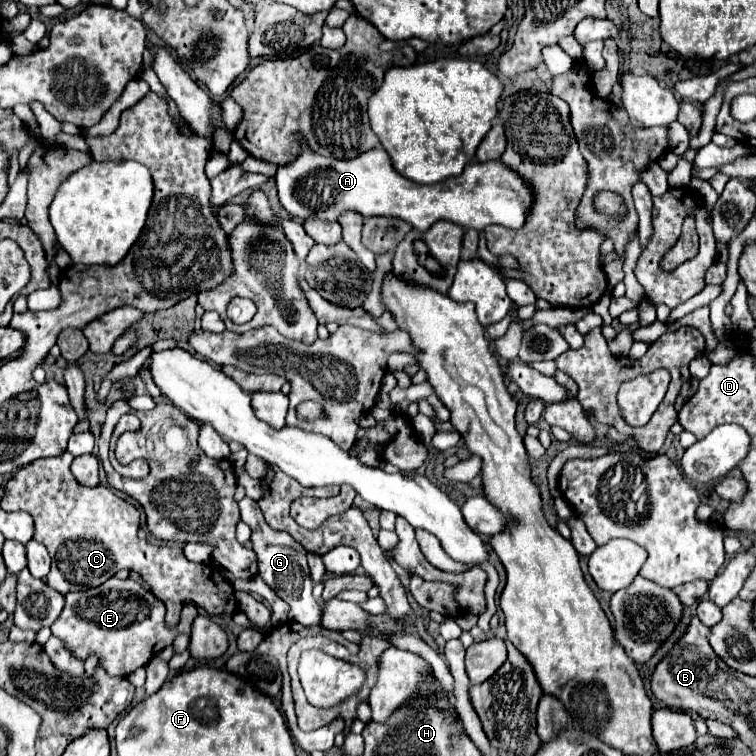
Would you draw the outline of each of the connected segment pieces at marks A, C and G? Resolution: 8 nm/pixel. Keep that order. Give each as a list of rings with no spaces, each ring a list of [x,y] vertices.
[[[295,133],[293,137],[299,143],[299,155],[295,161],[277,169],[275,181],[281,205],[299,221],[309,217],[339,221],[345,211],[355,211],[363,217],[393,215],[395,219],[405,219],[405,223],[417,231],[427,231],[437,221],[451,221],[477,231],[493,223],[519,229],[523,227],[525,213],[533,201],[531,187],[499,161],[469,163],[457,177],[433,185],[417,185],[393,169],[383,147],[373,147],[373,151],[357,155],[357,159],[343,161],[317,155],[301,133]]]
[[[65,451],[59,457],[37,459],[29,465],[21,467],[15,473],[15,477],[5,485],[7,493],[1,499],[1,509],[27,511],[33,517],[35,539],[47,547],[51,561],[53,561],[51,571],[47,575],[49,587],[57,589],[61,595],[67,595],[71,591],[85,591],[85,589],[97,587],[121,569],[133,569],[145,579],[145,583],[149,585],[153,595],[165,603],[167,627],[174,628],[178,625],[181,609],[185,603],[197,603],[207,613],[215,613],[215,615],[223,615],[223,613],[231,615],[237,611],[235,591],[219,567],[189,563],[183,554],[183,549],[179,546],[172,544],[151,545],[151,543],[139,539],[137,537],[139,511],[131,503],[117,497],[109,487],[81,487],[81,483],[77,483],[77,479],[73,479],[73,473],[69,469],[71,461],[73,461],[73,455],[69,455]]]
[[[243,497],[239,501],[239,509],[241,509],[241,521],[245,521],[253,531],[251,543],[259,559],[259,577],[291,607],[289,619],[299,621],[303,625],[321,625],[321,605],[315,601],[315,597],[311,597],[313,581],[311,581],[311,573],[307,565],[305,547],[301,547],[301,543],[297,543],[285,531],[271,529],[265,523],[265,517],[261,515],[257,501],[253,501],[251,497]]]

